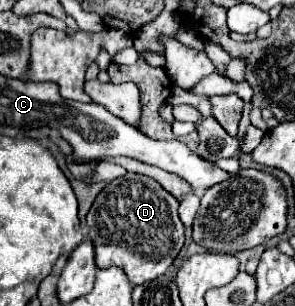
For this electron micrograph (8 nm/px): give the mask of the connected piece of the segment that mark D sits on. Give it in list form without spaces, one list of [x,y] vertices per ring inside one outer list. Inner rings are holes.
[[[127,173],[103,187],[87,213],[89,239],[95,249],[95,265],[99,269],[119,267],[131,281],[141,285],[163,275],[183,247],[183,223],[177,215],[179,201],[163,191],[155,179]]]

